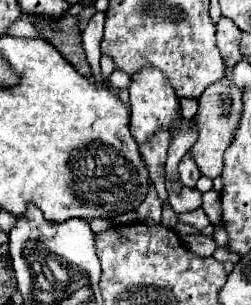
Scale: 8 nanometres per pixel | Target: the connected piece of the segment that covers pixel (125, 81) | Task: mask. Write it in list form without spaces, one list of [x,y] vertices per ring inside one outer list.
[[[115,70],[111,76],[109,76],[109,86],[115,88],[115,90],[121,90],[121,88],[129,88],[131,84],[131,76],[121,72],[121,70]]]

